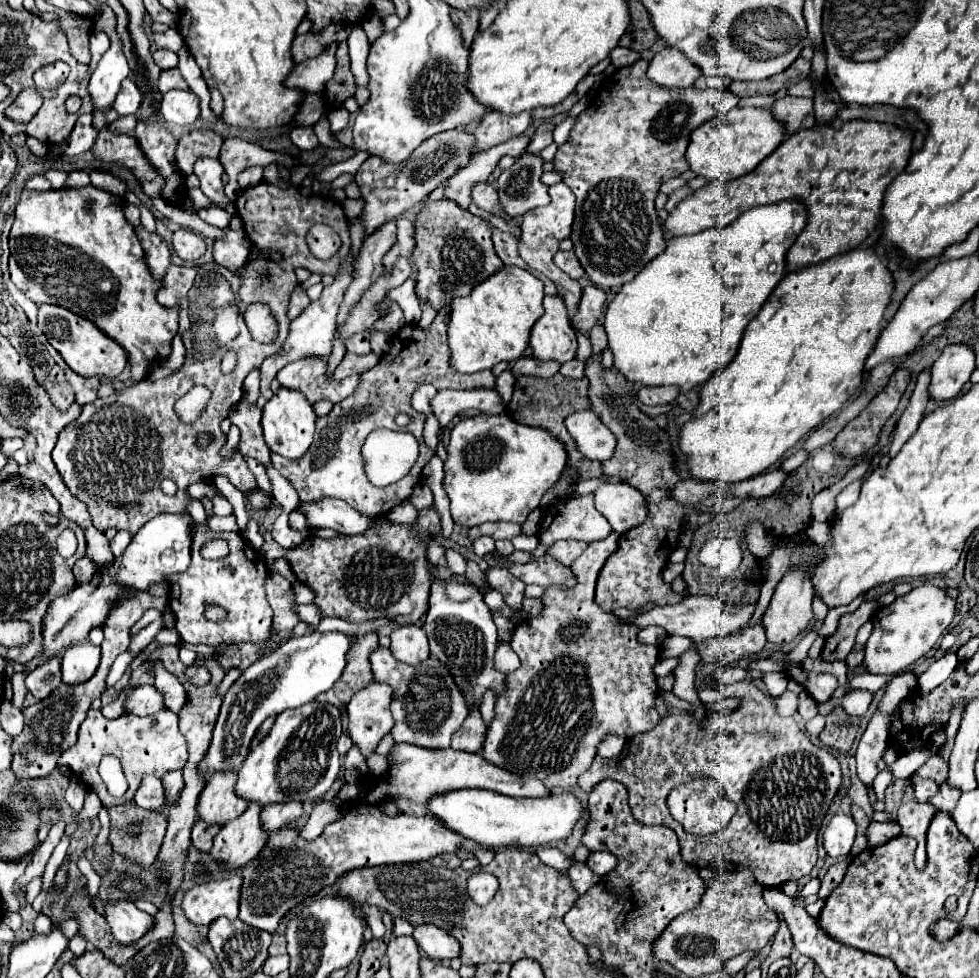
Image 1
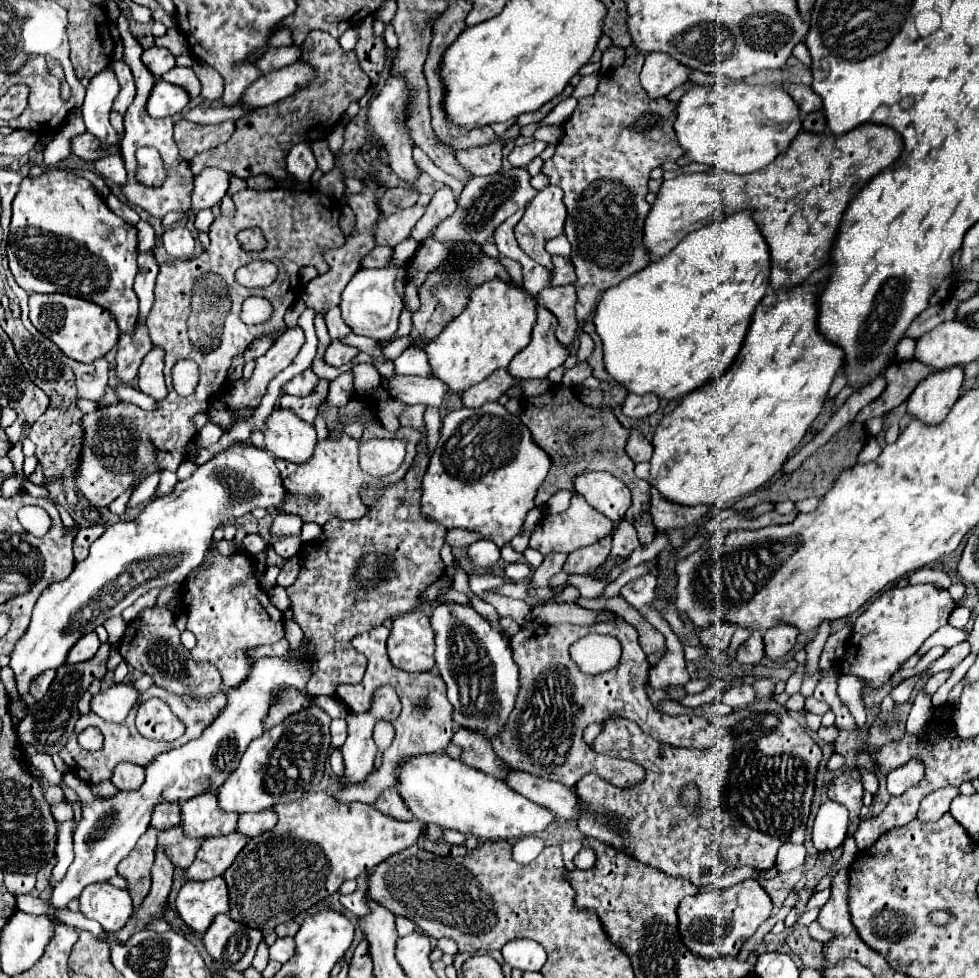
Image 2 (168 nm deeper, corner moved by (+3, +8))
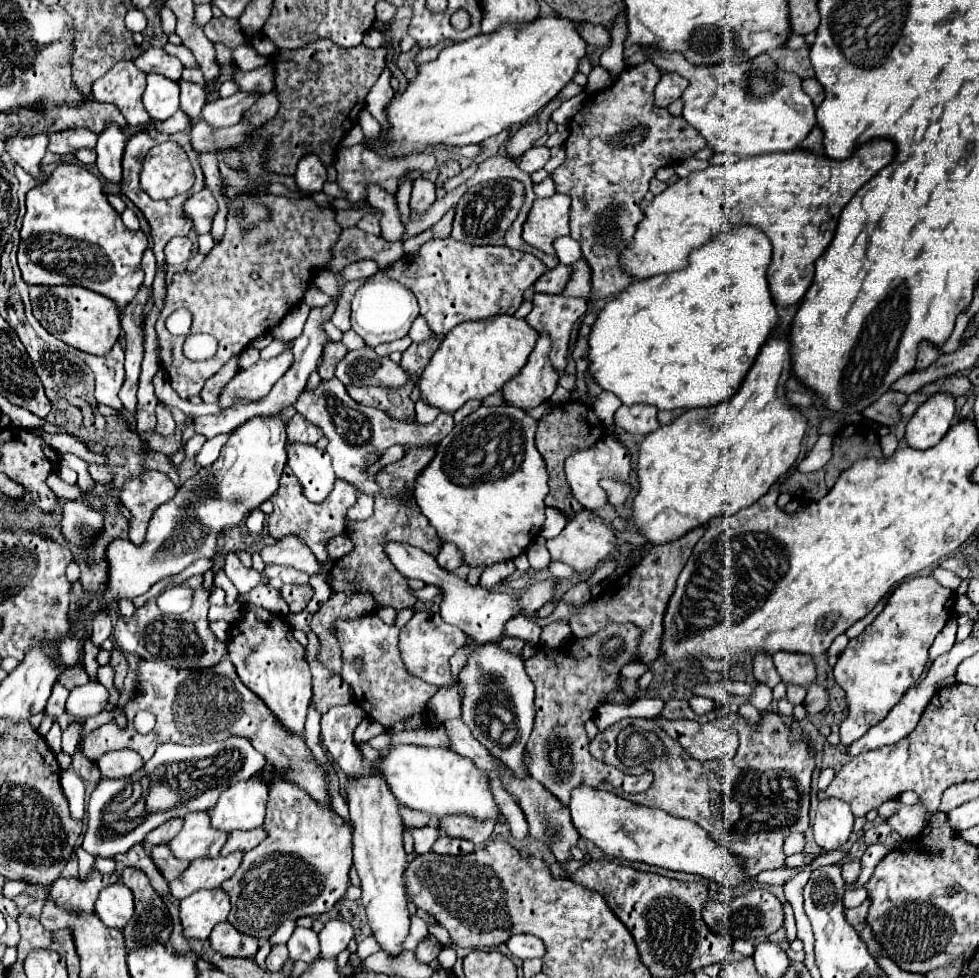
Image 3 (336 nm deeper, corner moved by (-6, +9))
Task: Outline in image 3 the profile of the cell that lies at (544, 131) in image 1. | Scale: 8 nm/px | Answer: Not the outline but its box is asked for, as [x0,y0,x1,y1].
[518,146,550,174]

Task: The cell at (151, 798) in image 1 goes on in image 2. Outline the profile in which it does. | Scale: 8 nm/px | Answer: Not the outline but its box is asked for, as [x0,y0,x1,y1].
[111,763,145,791]

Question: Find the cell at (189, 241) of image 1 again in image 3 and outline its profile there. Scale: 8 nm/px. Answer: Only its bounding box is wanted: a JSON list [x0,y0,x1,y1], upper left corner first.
[164,236,192,266]

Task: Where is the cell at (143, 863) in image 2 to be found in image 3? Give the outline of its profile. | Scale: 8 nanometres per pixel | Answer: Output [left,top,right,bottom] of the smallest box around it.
[122,868,172,952]

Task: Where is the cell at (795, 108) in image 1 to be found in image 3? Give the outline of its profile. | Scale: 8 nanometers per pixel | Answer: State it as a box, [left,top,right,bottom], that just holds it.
[802,78,824,106]

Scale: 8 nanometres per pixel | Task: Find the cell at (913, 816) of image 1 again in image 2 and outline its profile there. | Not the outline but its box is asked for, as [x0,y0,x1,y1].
[917,787,959,821]

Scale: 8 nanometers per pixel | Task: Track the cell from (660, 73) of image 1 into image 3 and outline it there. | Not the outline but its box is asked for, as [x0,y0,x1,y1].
[654,74,688,108]

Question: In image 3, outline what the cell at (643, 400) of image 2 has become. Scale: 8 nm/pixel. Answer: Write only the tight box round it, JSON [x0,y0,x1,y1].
[614,406,658,434]

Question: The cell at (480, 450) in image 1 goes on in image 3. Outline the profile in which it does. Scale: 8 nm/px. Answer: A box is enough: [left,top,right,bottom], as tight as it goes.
[414,406,548,566]

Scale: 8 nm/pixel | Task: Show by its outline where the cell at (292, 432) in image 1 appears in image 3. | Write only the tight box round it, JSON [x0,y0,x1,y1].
[286,444,336,504]

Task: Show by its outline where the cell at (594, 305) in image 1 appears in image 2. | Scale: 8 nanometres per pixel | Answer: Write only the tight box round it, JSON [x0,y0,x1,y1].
[539,285,577,345]

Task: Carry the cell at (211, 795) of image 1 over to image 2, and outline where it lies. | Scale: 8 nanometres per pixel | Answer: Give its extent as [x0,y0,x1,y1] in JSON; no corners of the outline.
[181,791,239,837]

